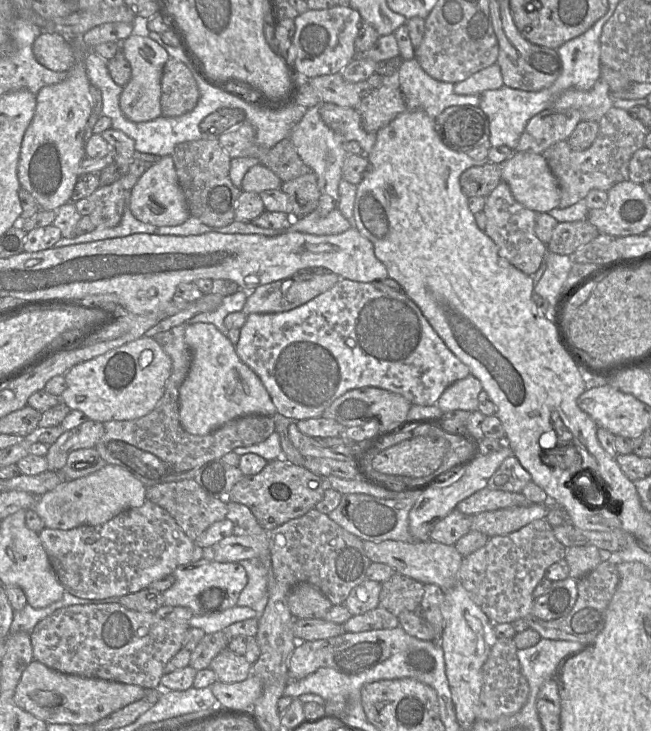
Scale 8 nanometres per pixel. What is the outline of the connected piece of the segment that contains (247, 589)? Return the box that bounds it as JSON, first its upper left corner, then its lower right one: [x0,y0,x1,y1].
[236,559,268,607]

